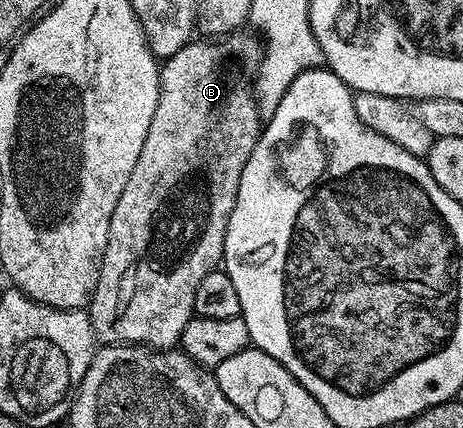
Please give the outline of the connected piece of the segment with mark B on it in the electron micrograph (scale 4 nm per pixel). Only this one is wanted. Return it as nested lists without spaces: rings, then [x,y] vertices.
[[[237,31],[234,33],[226,33],[217,36],[215,39],[193,39],[188,42],[186,47],[182,47],[182,51],[178,51],[174,55],[163,58],[160,67],[160,90],[158,91],[158,107],[154,107],[154,119],[150,119],[150,131],[146,131],[146,143],[142,143],[142,152],[138,155],[138,163],[134,163],[134,171],[130,174],[130,179],[126,182],[126,187],[122,191],[121,197],[118,199],[118,207],[114,207],[114,215],[110,219],[110,239],[106,243],[106,255],[102,259],[102,267],[98,275],[98,287],[94,291],[92,301],[86,310],[90,323],[92,324],[92,332],[97,342],[104,345],[126,345],[129,343],[143,343],[145,346],[151,347],[157,351],[161,349],[174,349],[179,346],[180,336],[186,327],[186,323],[194,316],[192,308],[194,307],[194,294],[198,291],[198,283],[202,283],[202,279],[206,279],[208,273],[213,273],[224,259],[224,240],[226,239],[226,231],[228,230],[228,220],[230,219],[230,211],[234,211],[236,206],[236,196],[238,195],[238,183],[242,179],[242,167],[246,167],[246,159],[250,159],[250,155],[254,151],[254,147],[260,138],[260,130],[262,128],[262,118],[260,108],[256,105],[256,95],[254,92],[254,78],[260,70],[260,61],[264,57],[264,46],[261,38],[255,32]]]

